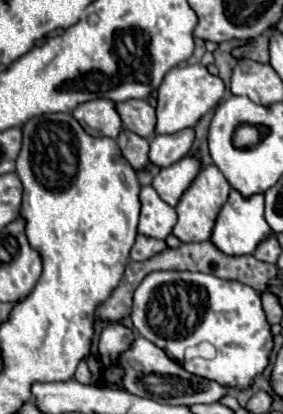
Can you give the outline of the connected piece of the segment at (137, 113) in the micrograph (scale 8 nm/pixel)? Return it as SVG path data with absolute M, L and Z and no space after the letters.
M128 100L116 104L120 118L128 130L150 140L156 136L156 110L146 100Z

